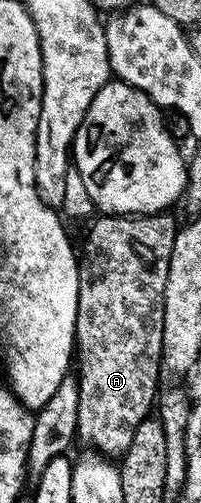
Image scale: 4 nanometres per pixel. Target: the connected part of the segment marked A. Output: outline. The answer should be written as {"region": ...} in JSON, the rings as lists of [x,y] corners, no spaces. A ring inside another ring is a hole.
{"region":[[[167,212],[143,216],[97,216],[80,249],[79,303],[74,350],[80,393],[77,438],[99,455],[120,457],[132,445],[132,433],[155,410],[164,341],[164,289],[178,221]]]}

